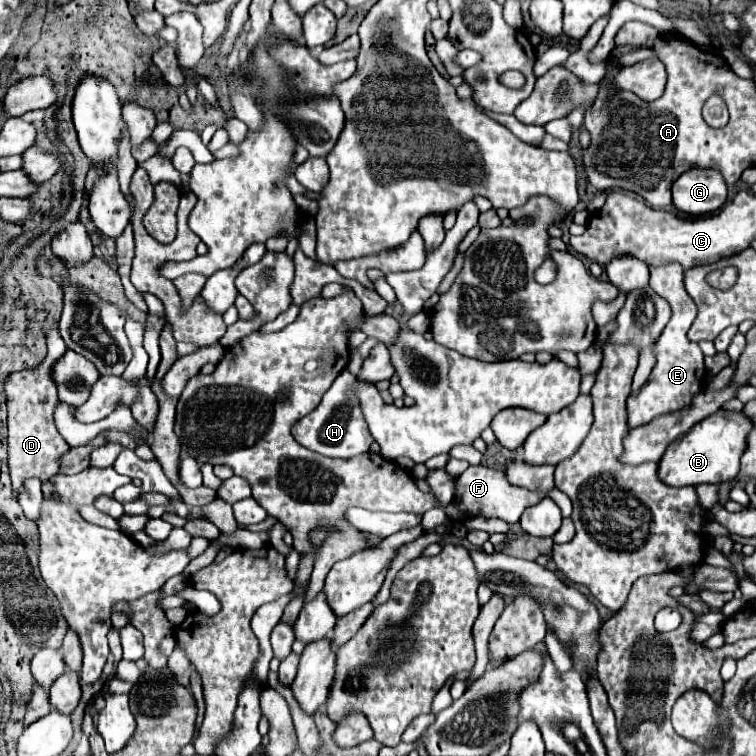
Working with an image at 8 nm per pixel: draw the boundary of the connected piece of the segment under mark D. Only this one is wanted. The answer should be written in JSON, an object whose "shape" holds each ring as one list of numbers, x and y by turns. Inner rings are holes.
{"shape":[[58,331,46,333,46,345,48,355,38,369,12,373,4,385,8,395,8,465,14,495,28,477,42,479,42,471,58,471,60,455,70,449,54,425,52,413,58,403,58,393,54,381,50,379,50,363,54,363,54,359,58,359,58,355,62,355,62,351,66,351,68,347,58,335]]}

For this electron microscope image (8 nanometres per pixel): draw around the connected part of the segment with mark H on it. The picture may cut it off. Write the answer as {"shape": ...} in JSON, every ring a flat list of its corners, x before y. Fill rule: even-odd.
{"shape":[[346,369,336,377,332,387,322,397,322,403,310,415,306,415,296,423,292,435,296,435,298,443,326,457,340,457,340,459,350,459,370,449,370,445,374,443,374,437,370,435,368,425,364,421,360,401,354,393,354,383,356,383,356,377]]}

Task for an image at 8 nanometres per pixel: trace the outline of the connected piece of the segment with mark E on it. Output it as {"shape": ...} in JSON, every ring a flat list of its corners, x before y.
{"shape":[[668,263,668,265,650,267,650,287,670,303,672,317,656,341,656,367,652,369,654,377,650,381,646,381,646,385,636,395,630,395,626,401,628,427,646,425,658,415,678,411,678,409,690,405,692,397,702,389,702,381,706,379,704,355,702,355,700,347,696,343,688,341,688,337,686,337,692,321,696,319,696,303,692,301,692,297,688,295,686,287,684,287,682,265]]}

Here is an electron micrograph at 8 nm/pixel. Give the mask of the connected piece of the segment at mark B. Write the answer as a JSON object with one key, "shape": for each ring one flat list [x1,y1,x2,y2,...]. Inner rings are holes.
{"shape":[[720,409,718,413,696,423,688,433,674,439,658,463,658,477,672,487,700,485,700,483,724,483,732,481,738,473,742,451,746,449,746,435,750,433,750,419,742,413]]}

